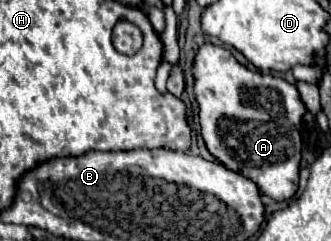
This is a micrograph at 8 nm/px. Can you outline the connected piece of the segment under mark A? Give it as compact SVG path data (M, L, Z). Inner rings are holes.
M203 44L197 50L191 72L195 80L195 100L199 104L201 136L207 150L225 168L253 180L263 196L273 200L291 198L299 186L299 126L305 114L305 104L301 102L297 88L283 78L245 68L229 50L213 44ZM221 120L237 122L235 134L225 132L227 136L221 136Z

